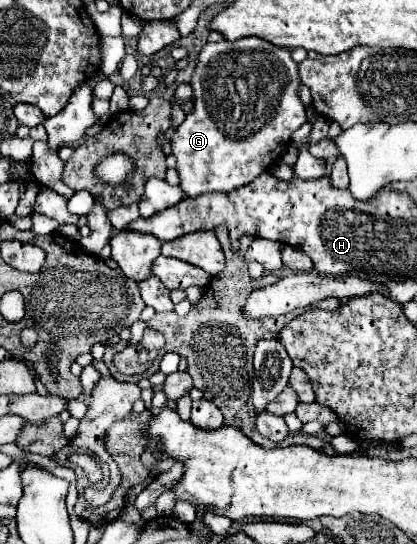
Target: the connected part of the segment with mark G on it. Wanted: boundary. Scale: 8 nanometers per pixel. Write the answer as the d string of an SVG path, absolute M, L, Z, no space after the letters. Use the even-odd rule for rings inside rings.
M243 37L233 43L207 43L199 53L199 63L191 79L195 103L193 113L187 115L187 119L177 127L175 135L171 137L171 147L177 159L177 173L181 179L183 193L187 197L197 197L213 191L233 191L251 183L271 163L275 163L289 145L291 133L307 121L305 107L297 95L299 85L301 79L297 63L283 47L275 47L259 37ZM253 55L261 55L263 59L255 61ZM249 73L255 77L253 85L247 79Z

